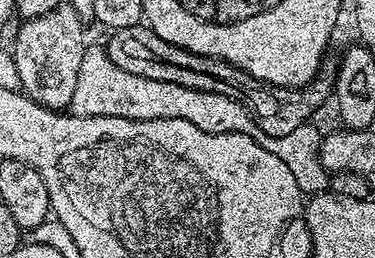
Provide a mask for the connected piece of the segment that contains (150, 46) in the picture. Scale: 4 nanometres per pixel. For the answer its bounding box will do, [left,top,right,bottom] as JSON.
[106,25,324,135]

